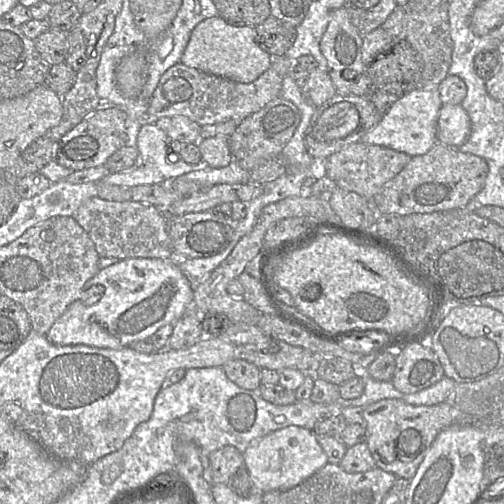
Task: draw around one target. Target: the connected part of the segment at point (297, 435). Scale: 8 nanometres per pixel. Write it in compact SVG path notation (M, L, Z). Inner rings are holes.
M290 425L253 440L243 452L243 462L254 490L264 493L297 486L327 464L328 458L312 430Z

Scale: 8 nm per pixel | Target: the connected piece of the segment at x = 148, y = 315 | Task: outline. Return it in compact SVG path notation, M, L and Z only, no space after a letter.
M174 258L122 259L100 269L85 283L83 290L88 290L93 285L104 286L103 296L98 302L90 306L79 300L73 302L45 334L52 344L58 346L87 345L114 350L129 347L135 341L149 339L160 327L166 324L174 324L183 316L187 305L193 300L193 290L190 283L179 269Z

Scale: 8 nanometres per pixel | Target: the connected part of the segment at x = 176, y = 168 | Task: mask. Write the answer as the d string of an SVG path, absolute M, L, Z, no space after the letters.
M155 124L142 125L136 139L136 147L139 151L139 163L136 165L136 168L133 170L122 170L116 173L109 173L104 176L101 181L126 188L138 185L161 184L169 178L176 178L180 175L201 170L208 166L204 162L189 164L177 158L175 153L169 150L170 140L171 139L169 139L169 137Z

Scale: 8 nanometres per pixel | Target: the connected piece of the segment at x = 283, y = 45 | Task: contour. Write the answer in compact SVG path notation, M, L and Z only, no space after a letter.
M274 16L255 26L256 42L271 57L284 56L296 39L296 27Z

